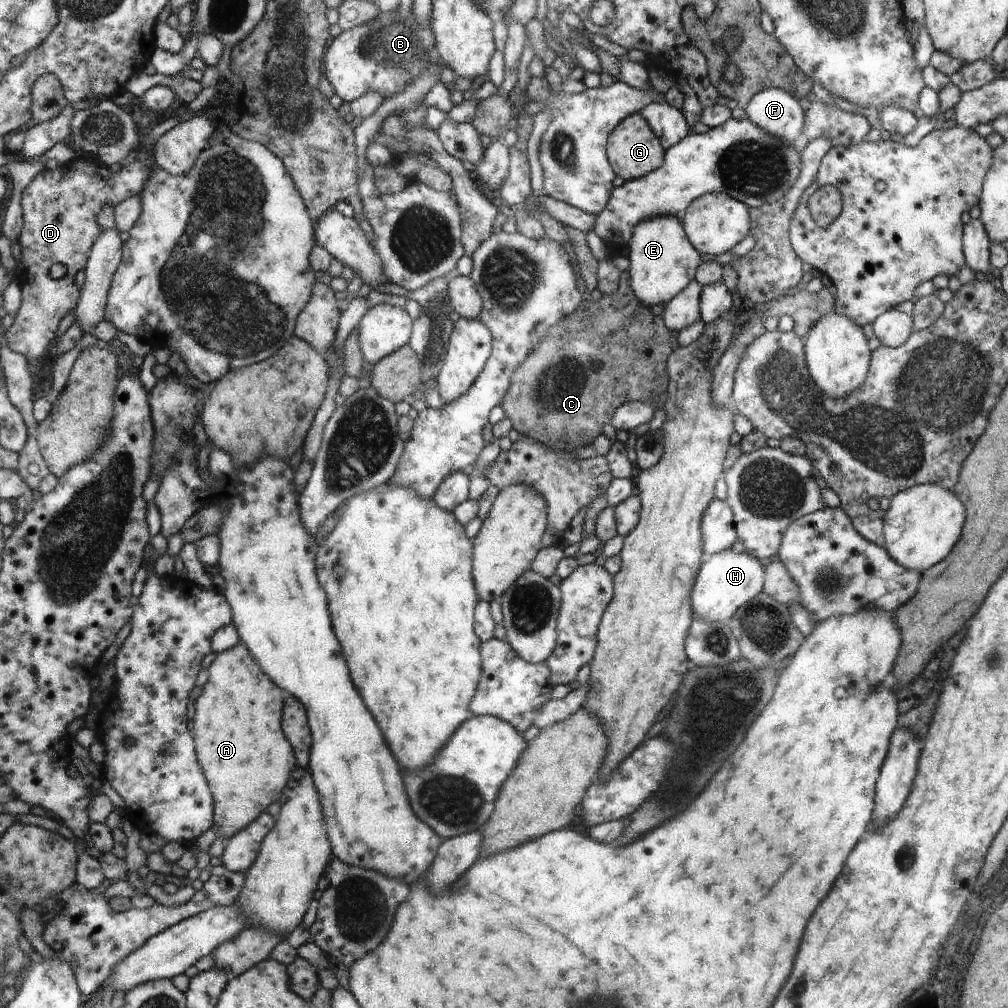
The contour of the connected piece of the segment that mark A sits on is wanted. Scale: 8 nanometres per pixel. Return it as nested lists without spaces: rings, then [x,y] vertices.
[[[241,642],[240,646],[232,650],[218,653],[209,672],[209,681],[196,700],[195,726],[192,732],[195,735],[196,748],[204,774],[208,777],[212,792],[215,793],[216,833],[218,837],[223,837],[227,841],[249,824],[254,823],[266,810],[266,806],[278,798],[280,790],[286,786],[290,770],[296,766],[296,758],[280,724],[282,704],[284,704],[282,690],[258,670],[244,643]]]

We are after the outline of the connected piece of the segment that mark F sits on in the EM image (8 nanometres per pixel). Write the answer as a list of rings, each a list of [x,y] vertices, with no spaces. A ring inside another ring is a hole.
[[[764,89],[746,106],[746,118],[764,132],[794,146],[803,131],[805,114],[799,98],[780,89]]]

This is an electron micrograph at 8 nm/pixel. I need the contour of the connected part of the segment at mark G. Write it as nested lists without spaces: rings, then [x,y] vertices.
[[[640,113],[628,116],[620,128],[612,133],[612,140],[608,140],[608,160],[616,164],[616,176],[625,181],[643,179],[644,176],[660,168],[664,164],[666,149],[660,144],[659,137]]]

